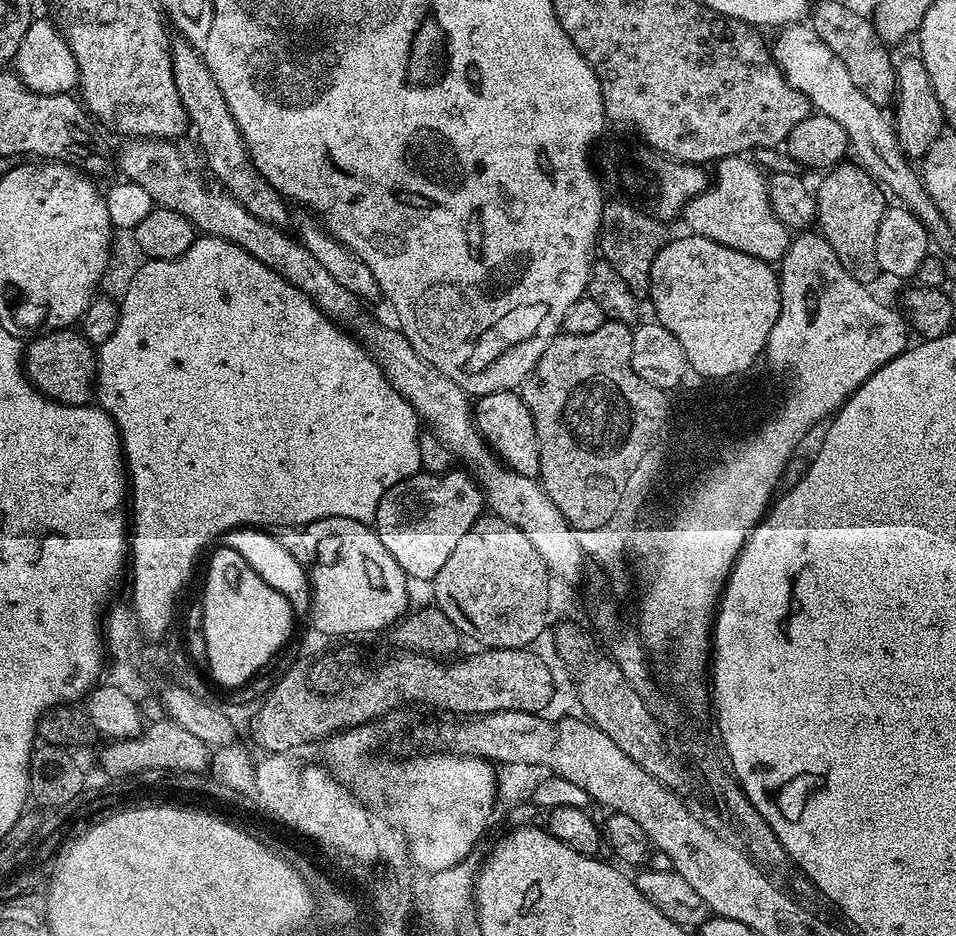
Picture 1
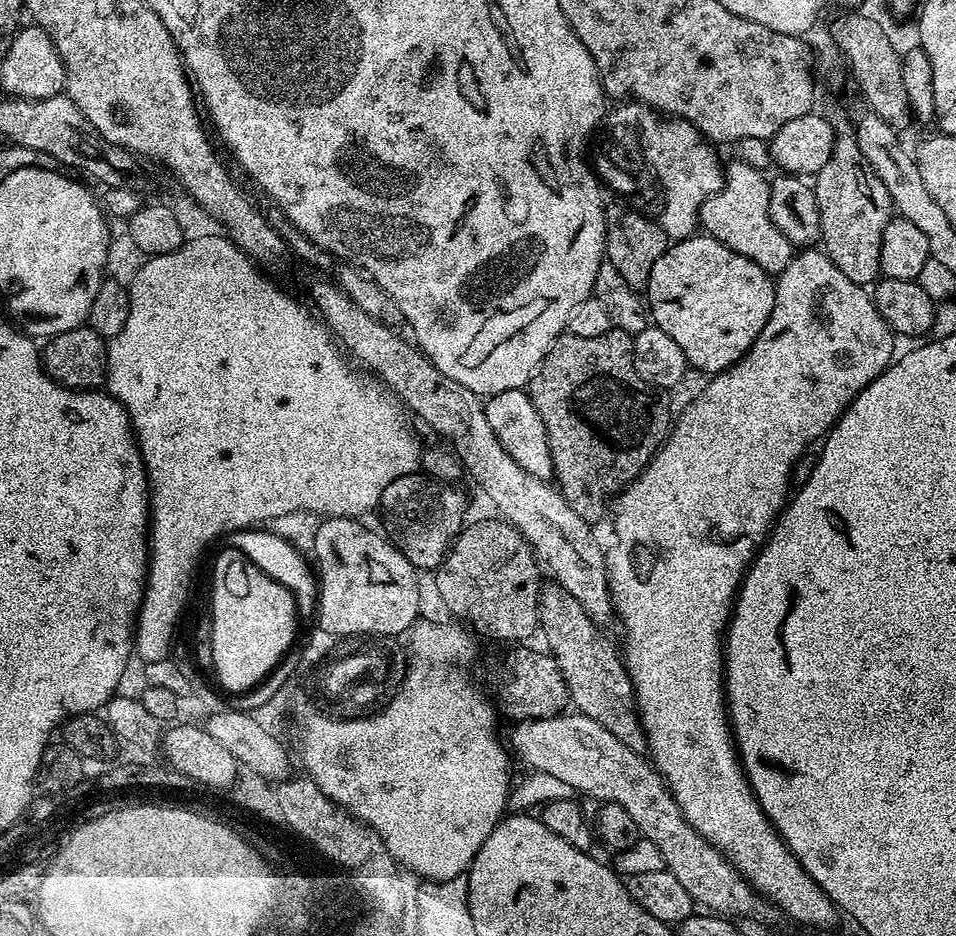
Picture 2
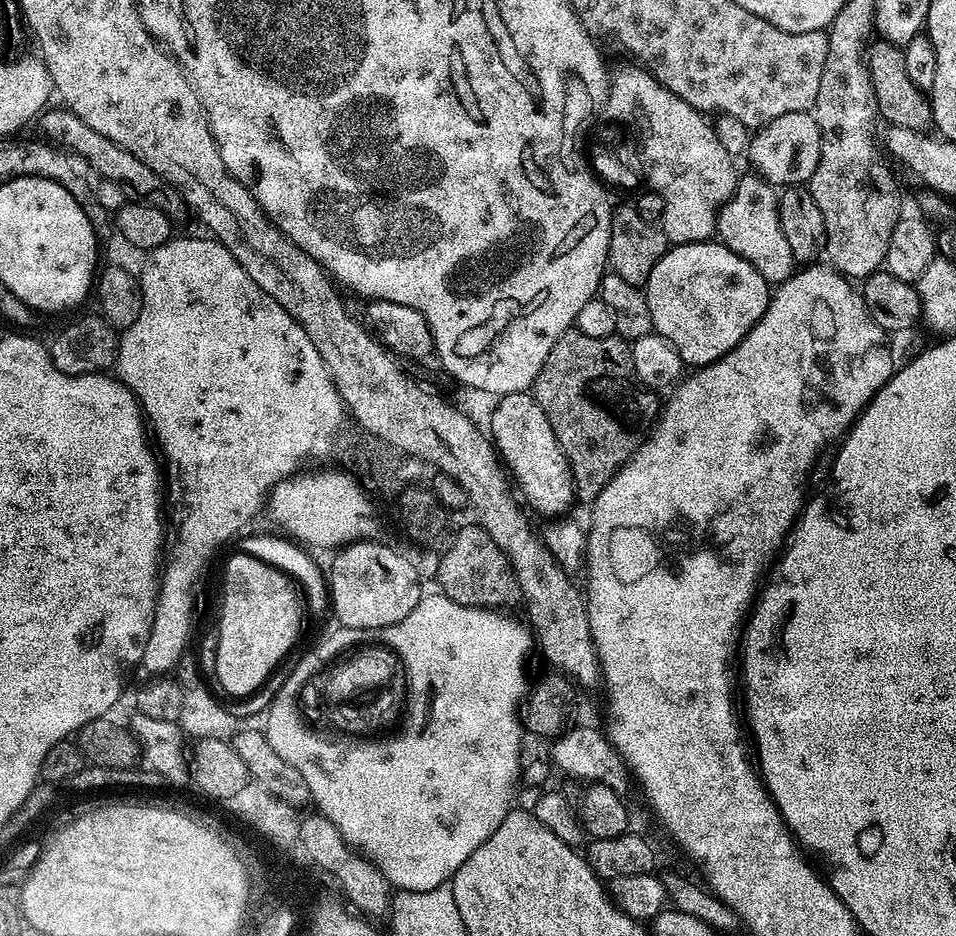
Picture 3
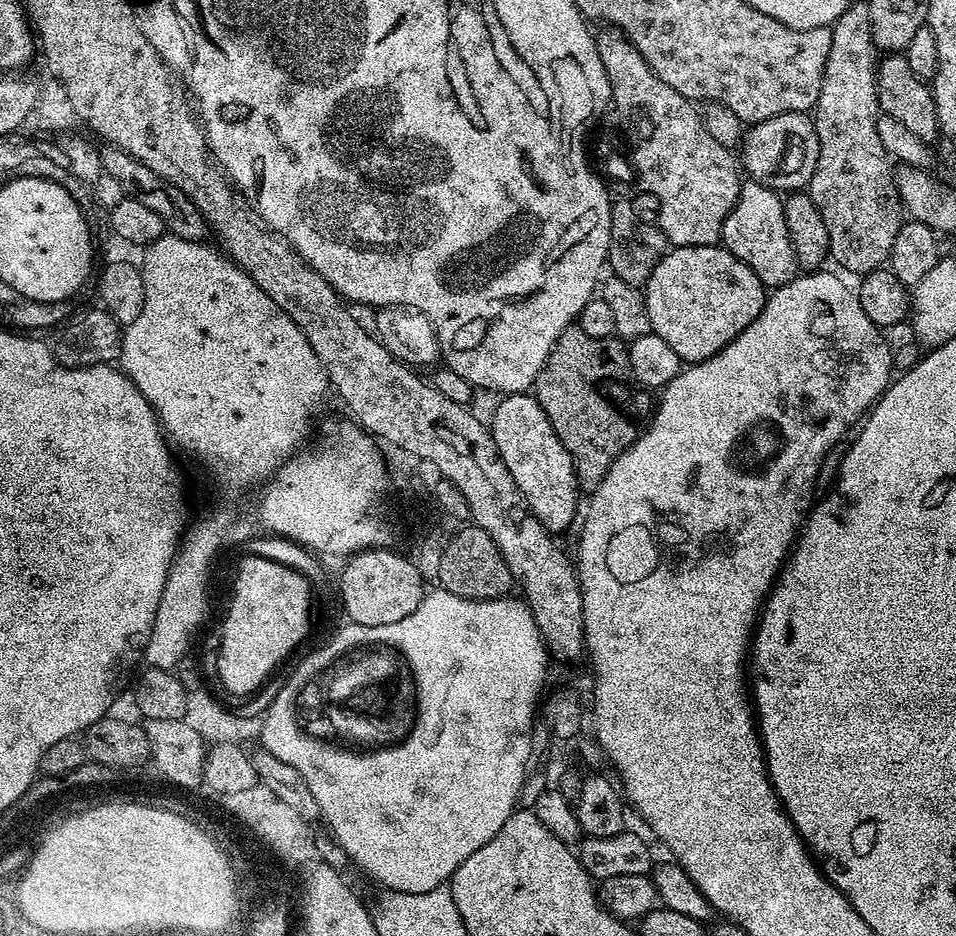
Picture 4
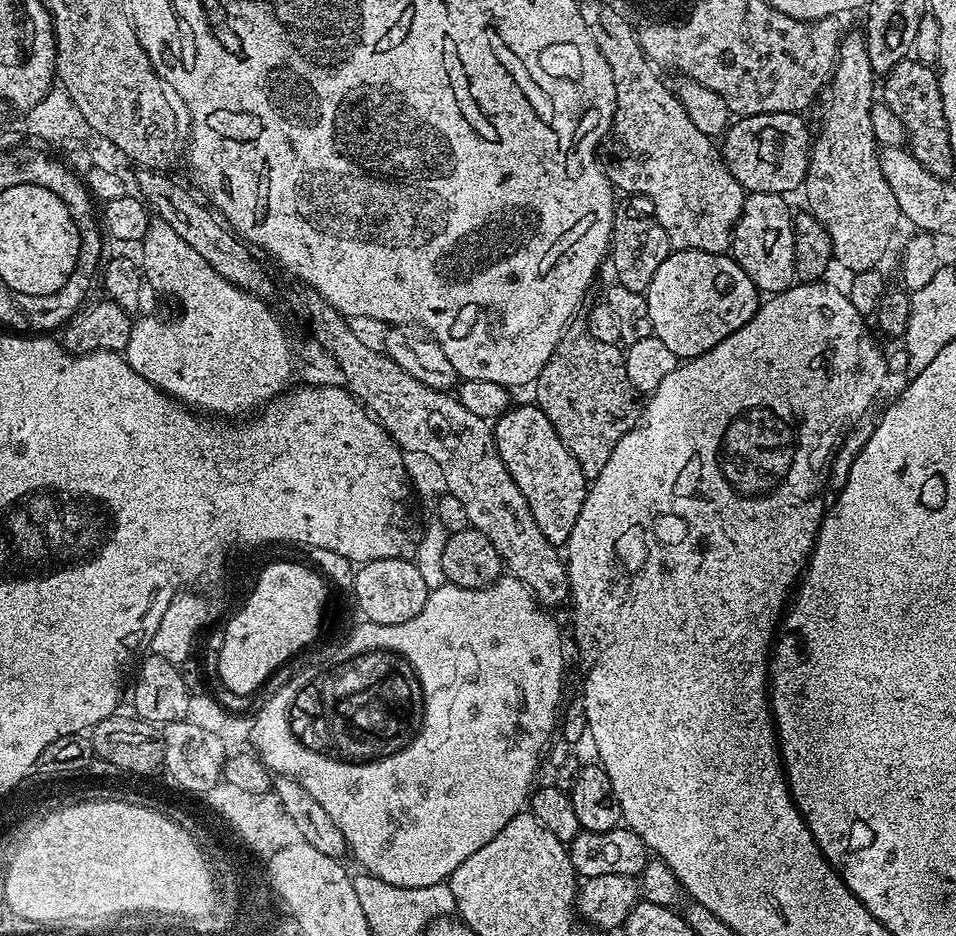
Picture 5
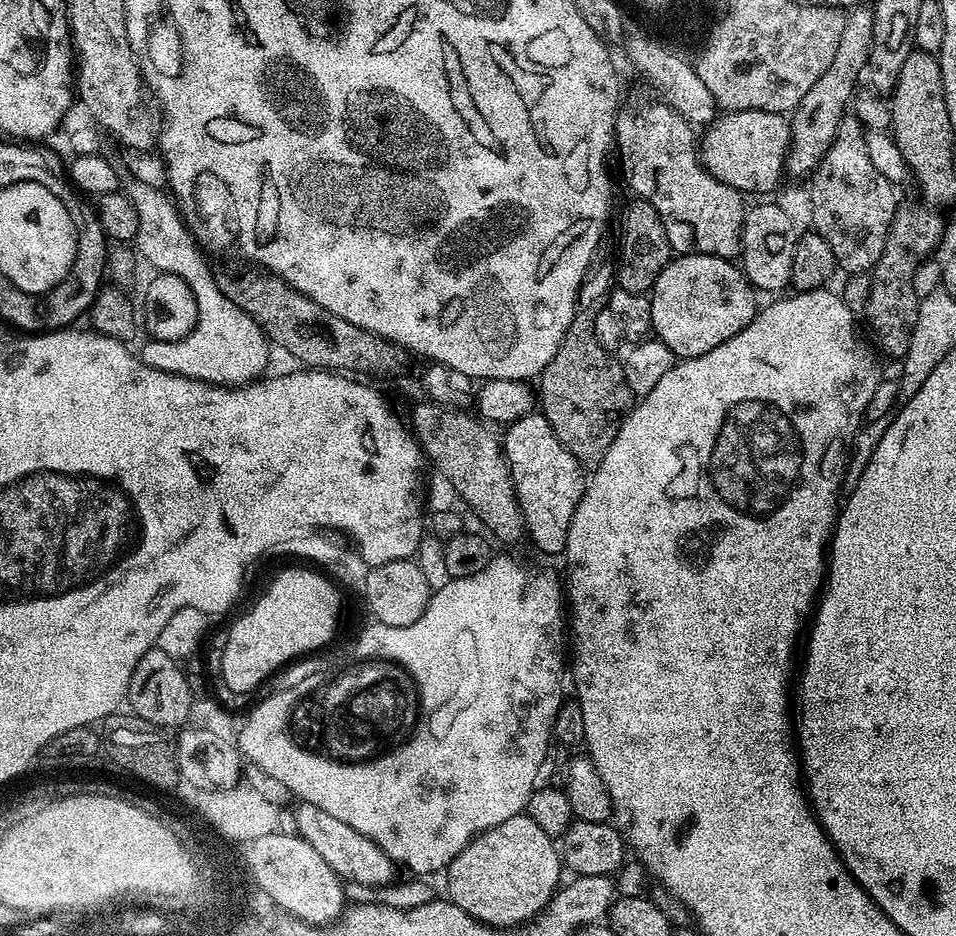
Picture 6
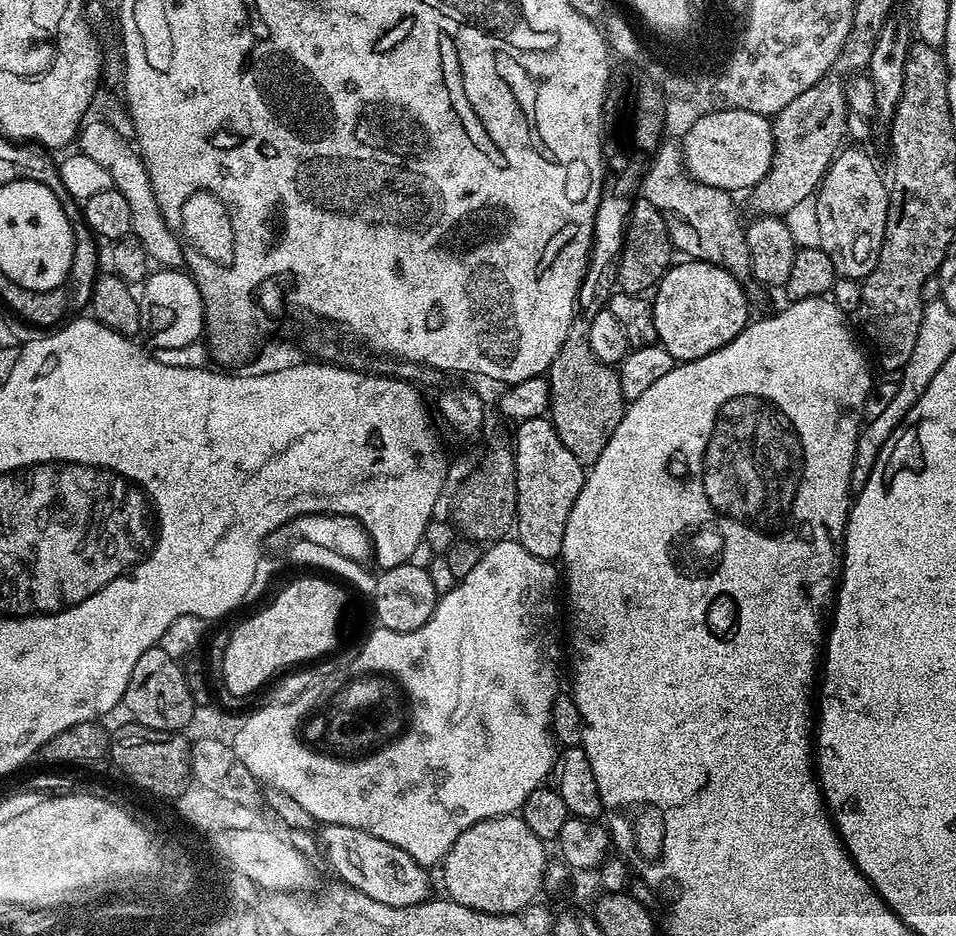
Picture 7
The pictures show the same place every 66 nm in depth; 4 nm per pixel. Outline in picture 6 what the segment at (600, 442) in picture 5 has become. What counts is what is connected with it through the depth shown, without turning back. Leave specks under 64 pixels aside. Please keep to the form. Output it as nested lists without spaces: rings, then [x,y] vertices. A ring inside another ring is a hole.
[[[597,263],[588,269],[584,276],[582,286],[576,295],[576,309],[574,318],[570,318],[570,326],[562,338],[562,346],[558,346],[558,354],[550,358],[550,362],[541,370],[538,383],[540,383],[540,405],[539,411],[548,419],[554,434],[574,454],[574,458],[580,463],[581,468],[585,470],[595,470],[606,458],[606,450],[610,450],[610,442],[618,434],[622,422],[632,413],[634,407],[634,397],[630,386],[626,382],[624,365],[619,359],[616,360],[611,351],[602,347],[594,339],[594,318],[603,308],[608,307],[608,295],[612,293],[614,287],[614,268],[613,265]]]

